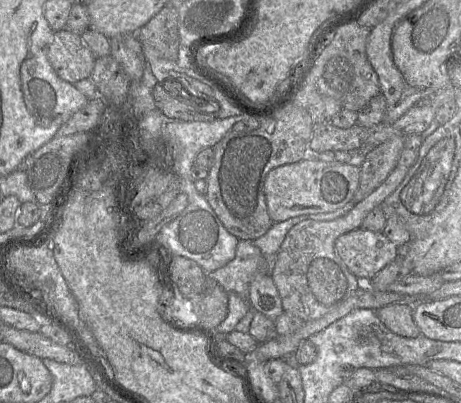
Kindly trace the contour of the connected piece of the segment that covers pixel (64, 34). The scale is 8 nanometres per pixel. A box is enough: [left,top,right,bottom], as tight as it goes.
[47,29,95,84]

